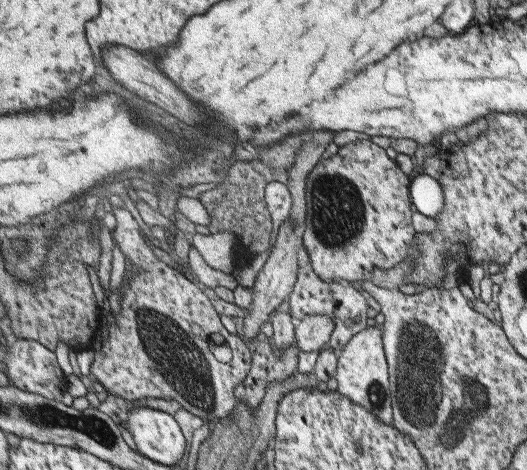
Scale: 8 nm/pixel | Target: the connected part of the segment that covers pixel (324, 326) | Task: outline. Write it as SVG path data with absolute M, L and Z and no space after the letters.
M308 314L295 324L295 343L305 352L320 352L325 348L335 326L333 319L324 314Z

